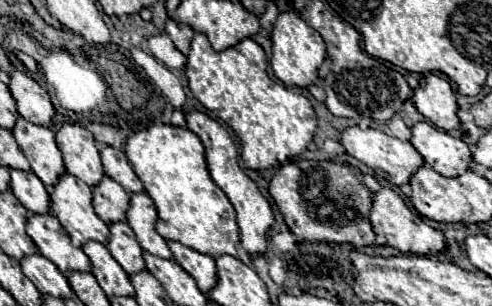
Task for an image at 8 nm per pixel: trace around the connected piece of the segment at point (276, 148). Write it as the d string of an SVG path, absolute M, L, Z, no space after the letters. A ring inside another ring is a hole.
M197 32L187 54L185 74L193 96L239 136L241 156L247 168L267 170L283 166L305 152L313 140L317 118L311 102L269 78L267 56L255 40L245 38L237 46L217 52L211 48L207 36Z

